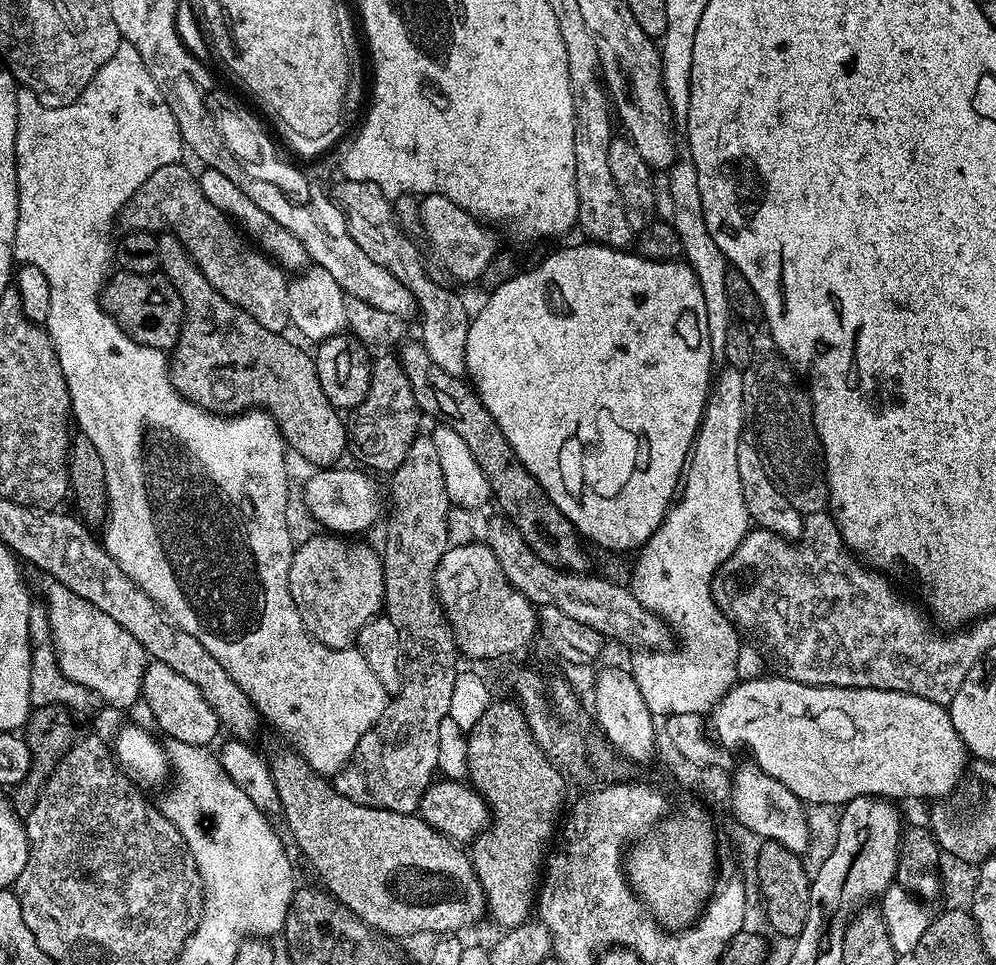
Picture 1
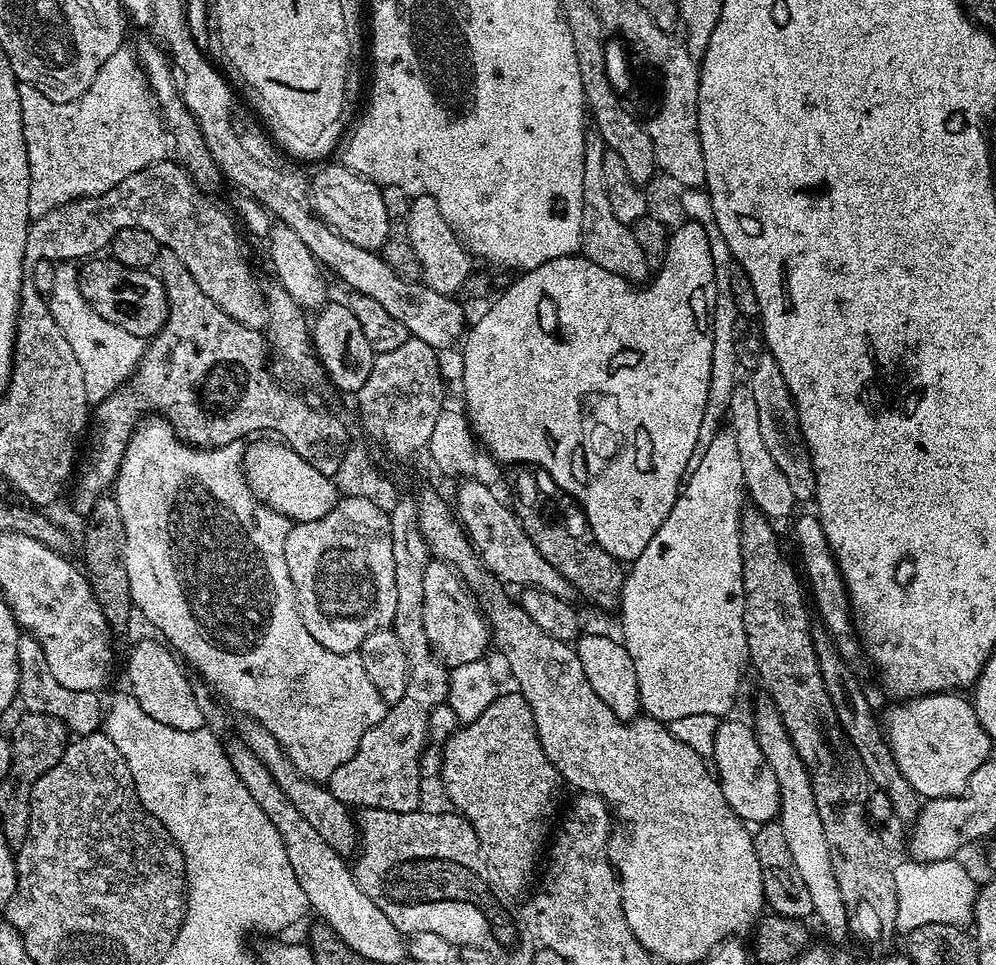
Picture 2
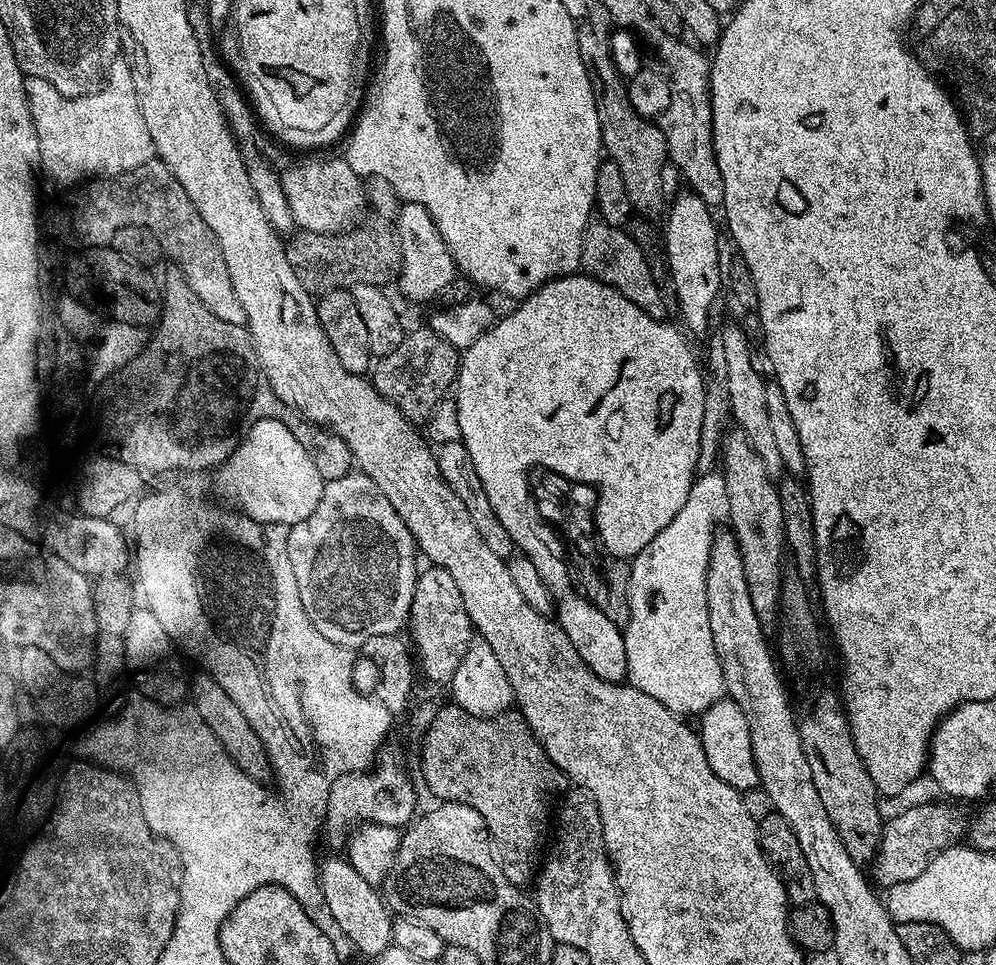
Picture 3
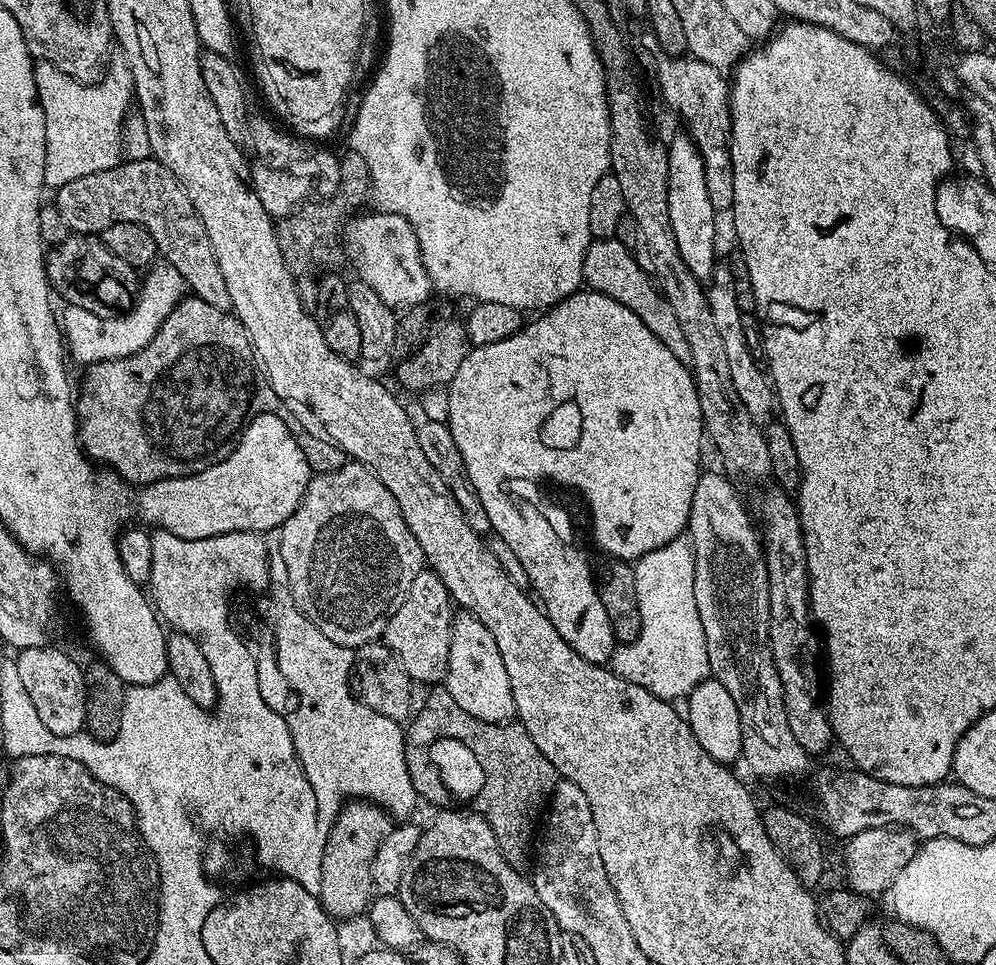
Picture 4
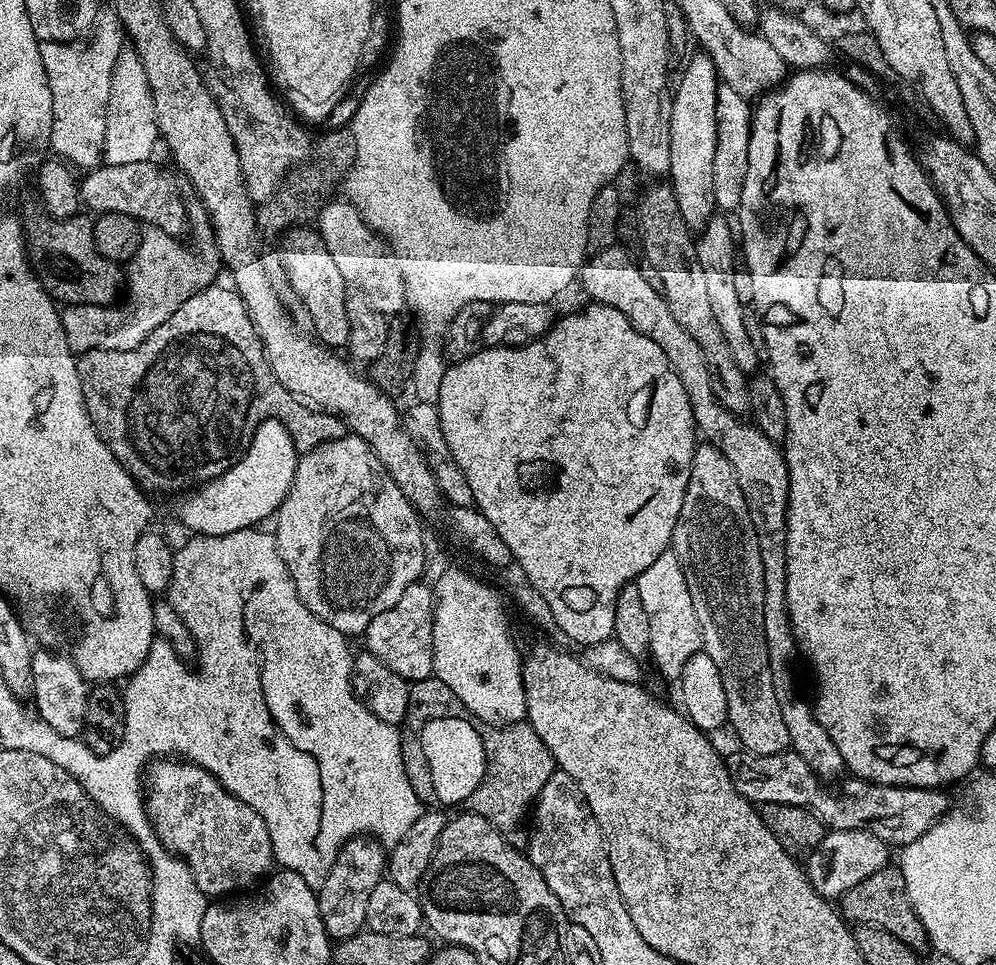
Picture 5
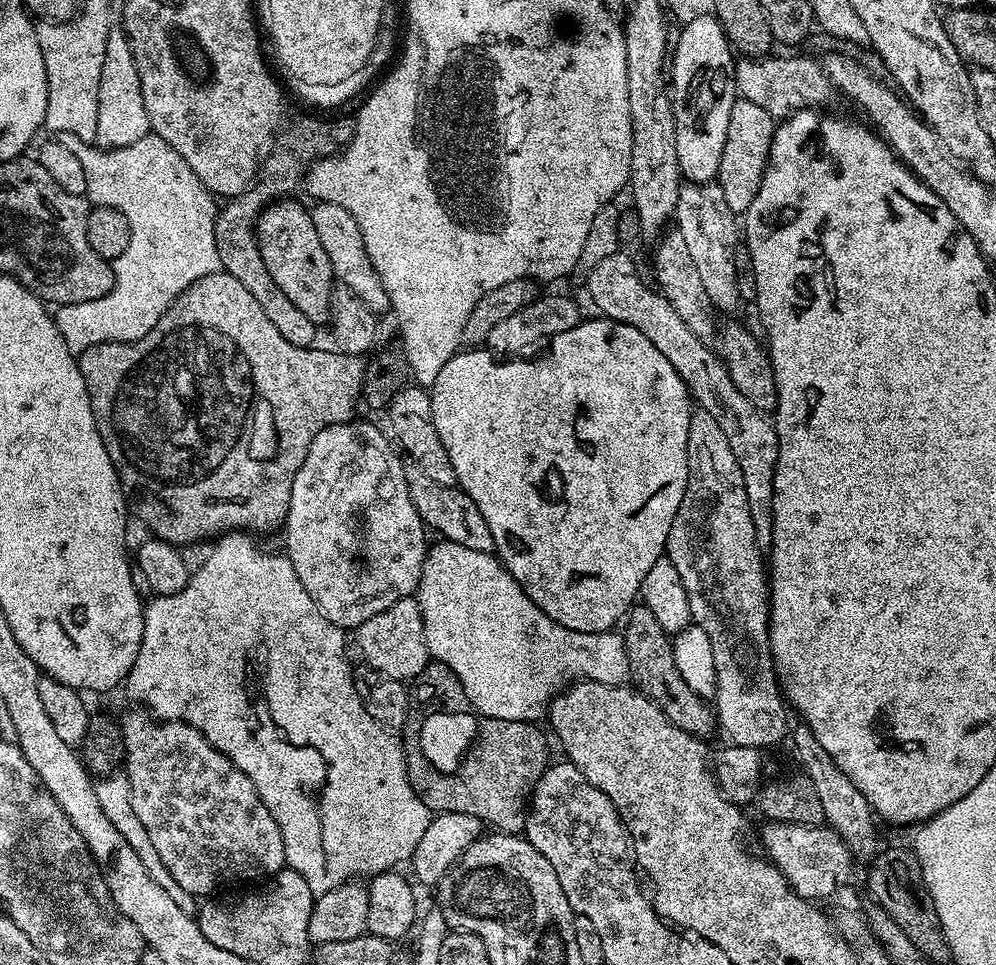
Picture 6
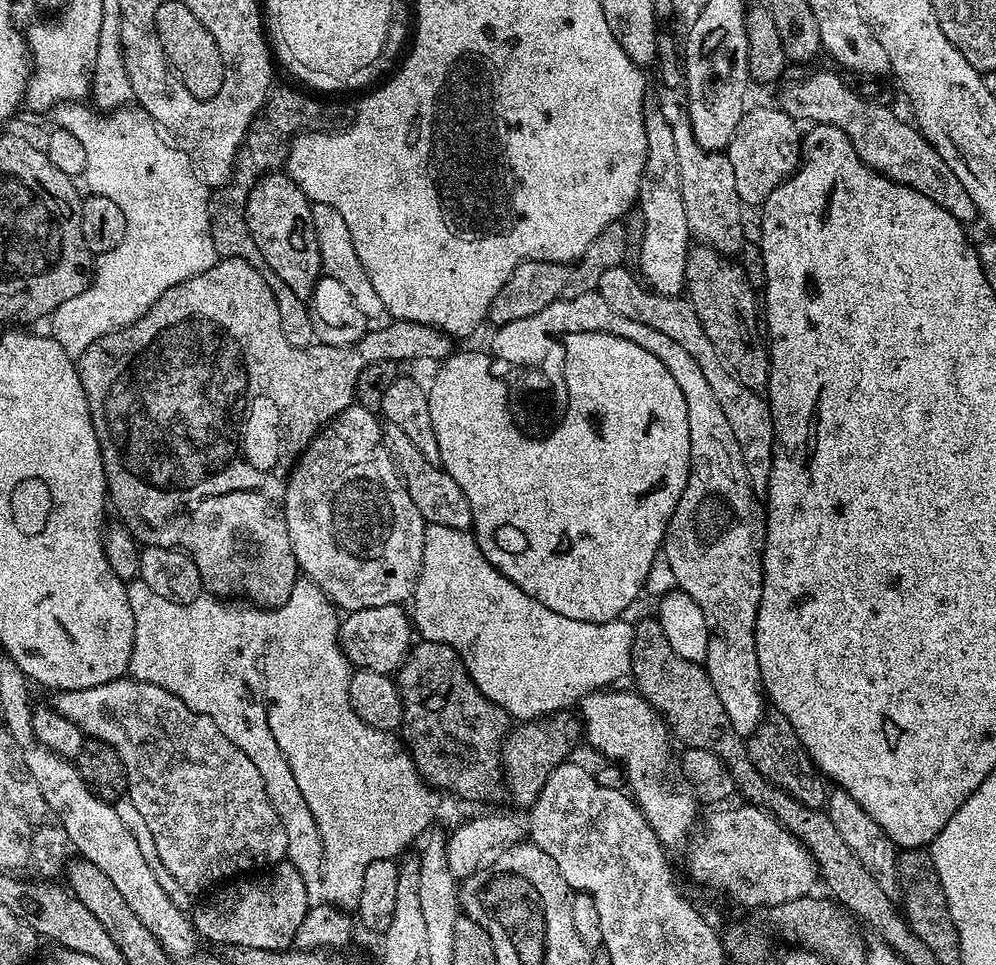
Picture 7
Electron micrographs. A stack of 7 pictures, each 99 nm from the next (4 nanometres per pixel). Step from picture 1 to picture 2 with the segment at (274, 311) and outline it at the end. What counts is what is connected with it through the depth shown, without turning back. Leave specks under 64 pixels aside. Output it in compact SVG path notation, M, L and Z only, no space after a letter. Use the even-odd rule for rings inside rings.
M165 158L156 164L138 170L138 174L130 174L130 178L122 178L118 186L106 190L101 196L84 196L80 200L72 200L68 204L59 204L54 210L35 217L28 225L26 234L26 250L24 259L35 262L48 259L55 262L80 262L85 258L95 257L109 247L118 234L118 230L137 228L146 230L146 234L154 234L161 248L174 250L178 254L186 270L194 277L194 282L202 289L202 294L222 310L222 314L230 314L234 322L242 322L242 326L250 326L250 330L264 330L268 326L268 298L265 289L260 289L260 280L244 253L244 244L232 225L232 220L207 196L207 191L193 180L190 173L175 159Z

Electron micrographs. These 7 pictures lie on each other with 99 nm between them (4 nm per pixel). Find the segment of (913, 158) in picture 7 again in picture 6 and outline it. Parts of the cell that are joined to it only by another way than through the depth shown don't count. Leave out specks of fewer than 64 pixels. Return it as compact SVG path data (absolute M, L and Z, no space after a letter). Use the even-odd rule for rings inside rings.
M804 56L740 58L736 62L736 90L743 99L762 106L774 118L787 118L805 110L816 110L834 94L834 87L824 73L823 63Z

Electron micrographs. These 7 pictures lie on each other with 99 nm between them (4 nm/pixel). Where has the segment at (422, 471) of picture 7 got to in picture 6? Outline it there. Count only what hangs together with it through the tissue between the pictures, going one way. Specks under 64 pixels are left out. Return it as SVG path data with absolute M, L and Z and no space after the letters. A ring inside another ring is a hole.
M409 463L404 469L404 477L408 483L410 502L414 502L414 510L418 510L421 520L429 529L437 533L437 537L458 542L458 546L467 546L470 550L482 550L495 553L494 534L490 534L490 526L486 526L486 518L482 518L482 510L474 506L472 499L461 488L442 486L426 474L416 464Z

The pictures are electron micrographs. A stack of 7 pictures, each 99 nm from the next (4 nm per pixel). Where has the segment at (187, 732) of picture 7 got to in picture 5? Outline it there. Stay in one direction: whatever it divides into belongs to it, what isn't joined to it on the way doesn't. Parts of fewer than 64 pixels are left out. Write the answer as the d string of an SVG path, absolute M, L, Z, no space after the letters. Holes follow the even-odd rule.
M183 758L157 759L146 772L146 807L148 809L148 817L152 823L152 829L158 834L161 844L165 844L168 847L168 851L173 852L175 856L179 856L180 859L186 862L186 866L192 875L194 887L202 890L205 896L209 898L224 898L229 894L236 894L241 890L251 889L253 886L259 885L273 871L274 857L272 854L272 843L270 842L270 830L266 826L264 819L249 804L242 802L232 793L227 792L221 786L219 780L202 766L198 766Z

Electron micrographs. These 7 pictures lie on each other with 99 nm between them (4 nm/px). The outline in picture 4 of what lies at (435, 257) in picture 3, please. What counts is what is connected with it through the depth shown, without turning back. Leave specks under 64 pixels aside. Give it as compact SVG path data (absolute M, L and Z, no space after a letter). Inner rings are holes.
M365 211L356 214L343 225L342 244L346 249L347 259L352 259L356 267L355 275L386 302L393 310L407 310L418 306L418 302L433 295L432 279L428 277L426 266L422 262L420 243L414 234L414 226L402 214Z

